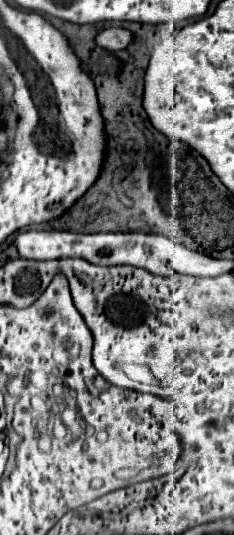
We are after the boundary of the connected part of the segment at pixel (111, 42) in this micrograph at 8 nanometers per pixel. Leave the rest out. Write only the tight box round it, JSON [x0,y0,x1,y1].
[95,28,131,50]

